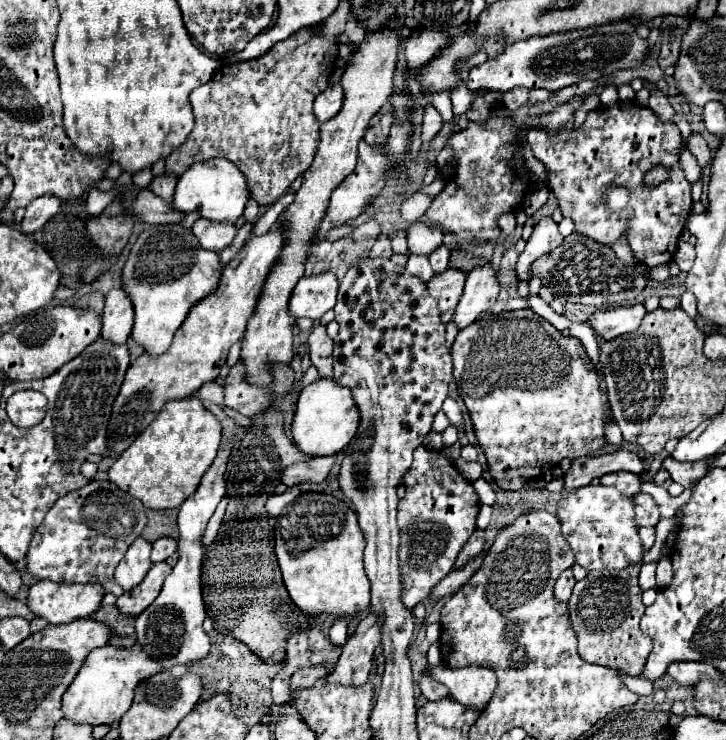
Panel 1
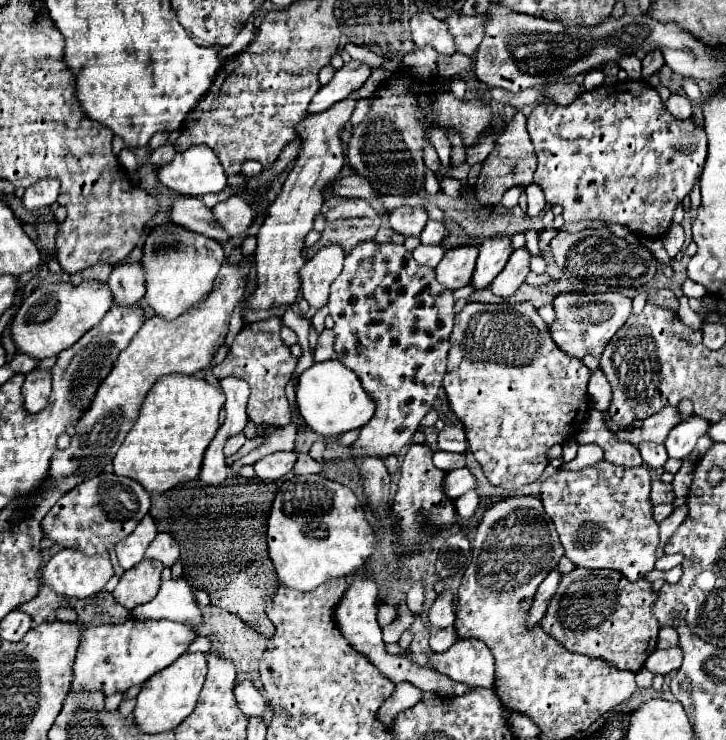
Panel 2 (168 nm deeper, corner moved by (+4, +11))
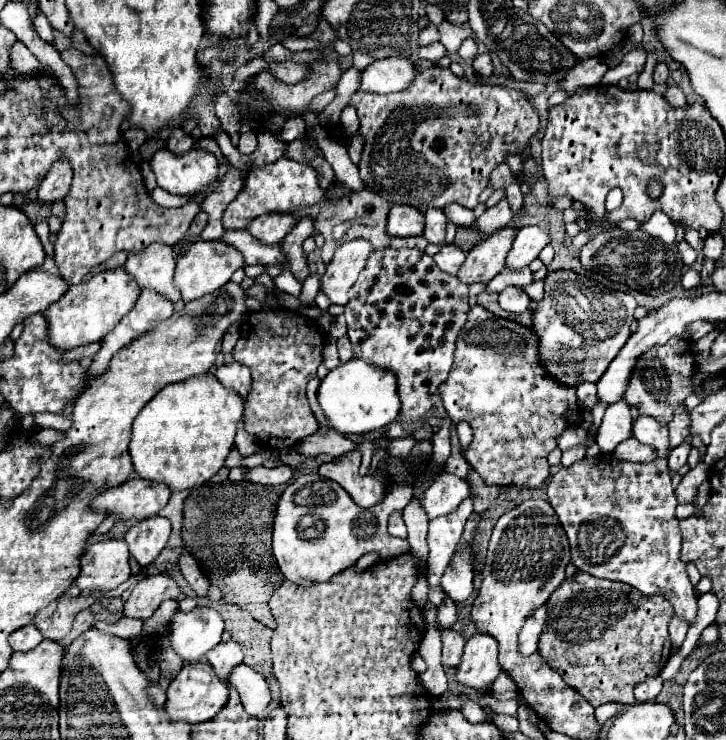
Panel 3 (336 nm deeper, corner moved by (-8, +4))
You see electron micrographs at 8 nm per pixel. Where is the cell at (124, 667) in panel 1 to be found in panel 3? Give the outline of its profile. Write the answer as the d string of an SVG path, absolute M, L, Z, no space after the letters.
M194 607L188 613L176 613L172 617L172 647L184 661L200 661L212 647L216 647L224 633L224 619L218 611L210 607Z

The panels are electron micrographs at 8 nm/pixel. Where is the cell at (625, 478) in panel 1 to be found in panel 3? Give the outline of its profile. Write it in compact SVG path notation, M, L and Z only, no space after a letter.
M634 437L626 439L624 443L620 443L620 447L616 447L614 455L618 459L624 459L624 461L634 461L634 463L650 463L658 457L656 449L650 447L650 445L644 445L640 441L636 441Z

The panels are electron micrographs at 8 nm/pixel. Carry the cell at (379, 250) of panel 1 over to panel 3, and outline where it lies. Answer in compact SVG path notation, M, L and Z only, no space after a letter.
M408 237L408 239L392 239L390 247L418 247L424 249L428 245L428 241L424 237Z

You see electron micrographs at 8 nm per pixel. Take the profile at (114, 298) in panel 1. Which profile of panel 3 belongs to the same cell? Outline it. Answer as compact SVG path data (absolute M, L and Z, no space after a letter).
M150 243L142 251L130 253L124 267L138 281L140 289L154 289L174 303L180 301L180 291L176 291L172 281L176 267L176 253L172 245Z

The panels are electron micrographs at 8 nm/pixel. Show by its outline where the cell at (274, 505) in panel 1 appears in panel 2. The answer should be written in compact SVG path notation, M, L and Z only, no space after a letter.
M298 454L298 460L294 464L294 476L300 476L300 474L318 474L322 470L322 466L310 458L310 454Z

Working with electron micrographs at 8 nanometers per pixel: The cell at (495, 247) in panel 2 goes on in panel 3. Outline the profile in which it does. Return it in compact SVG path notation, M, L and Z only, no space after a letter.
M540 227L518 229L518 235L506 259L506 267L522 269L530 265L548 243L550 243L550 233L546 229L540 229Z

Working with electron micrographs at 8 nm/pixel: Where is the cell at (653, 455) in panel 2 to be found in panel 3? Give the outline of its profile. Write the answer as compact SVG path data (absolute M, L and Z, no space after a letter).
M638 415L634 423L634 437L640 443L656 447L658 455L668 455L668 429L664 423L658 423L650 415Z

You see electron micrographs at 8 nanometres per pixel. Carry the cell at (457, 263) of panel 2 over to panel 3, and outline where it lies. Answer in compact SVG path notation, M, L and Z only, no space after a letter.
M504 227L488 235L484 241L480 241L466 255L466 261L458 271L458 279L466 285L492 281L504 269L508 249L512 247L516 233L518 233L516 227Z

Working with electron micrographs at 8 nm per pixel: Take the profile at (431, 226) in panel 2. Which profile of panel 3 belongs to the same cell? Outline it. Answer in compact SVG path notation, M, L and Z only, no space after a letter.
M428 209L424 211L424 237L430 243L442 245L444 243L444 233L446 233L446 217L440 209Z

